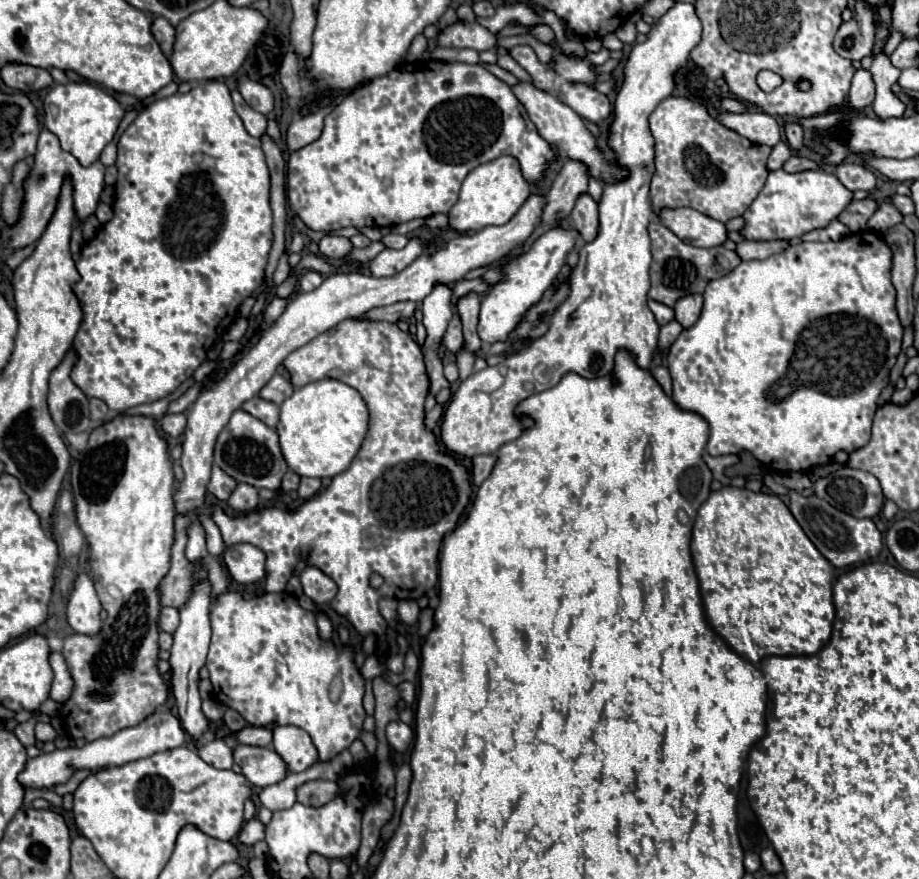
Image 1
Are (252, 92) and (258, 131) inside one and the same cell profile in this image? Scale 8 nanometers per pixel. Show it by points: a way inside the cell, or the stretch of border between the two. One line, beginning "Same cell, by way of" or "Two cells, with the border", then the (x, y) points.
Two cells, with the border (236, 88), (251, 109), (267, 116)

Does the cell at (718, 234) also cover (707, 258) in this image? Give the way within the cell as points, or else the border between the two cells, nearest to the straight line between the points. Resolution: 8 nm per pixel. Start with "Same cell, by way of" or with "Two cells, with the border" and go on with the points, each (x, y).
Two cells, with the border (655, 218), (669, 231), (677, 235), (681, 241), (693, 245), (693, 247), (709, 248), (721, 246)

